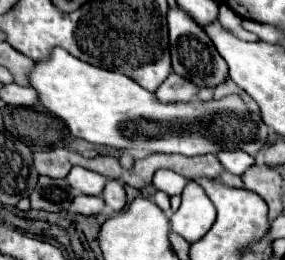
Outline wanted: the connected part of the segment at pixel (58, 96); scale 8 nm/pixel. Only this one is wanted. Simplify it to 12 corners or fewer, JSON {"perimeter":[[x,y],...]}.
{"perimeter":[[54,48],[28,72],[72,136],[118,150],[256,156],[238,96],[160,104]]}

